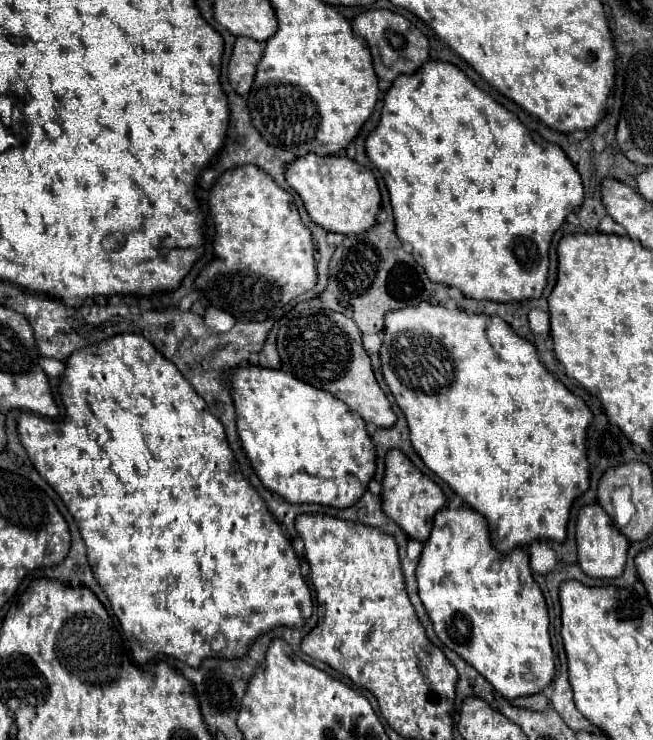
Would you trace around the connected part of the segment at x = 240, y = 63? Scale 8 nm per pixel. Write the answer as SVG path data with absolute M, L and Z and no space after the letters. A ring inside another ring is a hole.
M237 37L233 57L229 63L229 81L239 95L251 91L251 81L255 79L257 63L263 55L263 45L249 37Z

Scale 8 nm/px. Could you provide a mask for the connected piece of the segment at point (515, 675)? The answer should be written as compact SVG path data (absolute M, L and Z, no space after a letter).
M467 507L443 509L435 517L433 531L423 545L417 567L419 597L439 641L469 661L505 699L541 693L555 677L555 655L549 641L549 615L545 597L533 579L529 555L523 549L501 553L491 545L487 519Z

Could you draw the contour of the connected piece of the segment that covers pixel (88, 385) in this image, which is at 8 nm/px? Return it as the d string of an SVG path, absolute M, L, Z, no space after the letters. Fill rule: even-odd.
M121 333L101 341L99 345L75 351L67 359L67 369L59 389L67 417L61 421L51 421L35 417L33 413L23 413L19 417L19 437L39 475L47 479L47 483L65 499L65 503L69 503L69 513L77 521L85 539L87 559L93 569L93 575L111 601L113 613L117 615L121 629L129 639L131 655L136 663L147 663L155 655L163 653L181 659L191 667L199 667L203 659L217 657L217 653L211 651L211 639L217 633L223 633L227 637L227 647L223 649L225 657L245 657L259 635L275 627L297 629L305 625L305 621L313 613L313 601L309 585L301 577L299 559L293 551L291 539L285 537L279 521L267 509L267 503L257 495L253 485L235 467L233 453L227 443L227 435L221 421L207 409L205 401L195 393L195 389L191 389L189 381L179 373L179 369L169 359L165 359L151 345L151 341L135 333Z

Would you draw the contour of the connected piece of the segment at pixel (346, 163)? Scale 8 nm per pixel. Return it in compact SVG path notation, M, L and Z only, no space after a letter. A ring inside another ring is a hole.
M307 153L305 157L299 157L295 163L287 165L287 183L301 195L309 217L321 225L323 229L331 231L331 233L343 233L343 235L359 235L365 233L367 229L371 229L375 225L377 213L381 209L381 193L375 181L375 175L359 165L357 161L349 159L349 157L337 157L337 155L317 155L317 153Z

